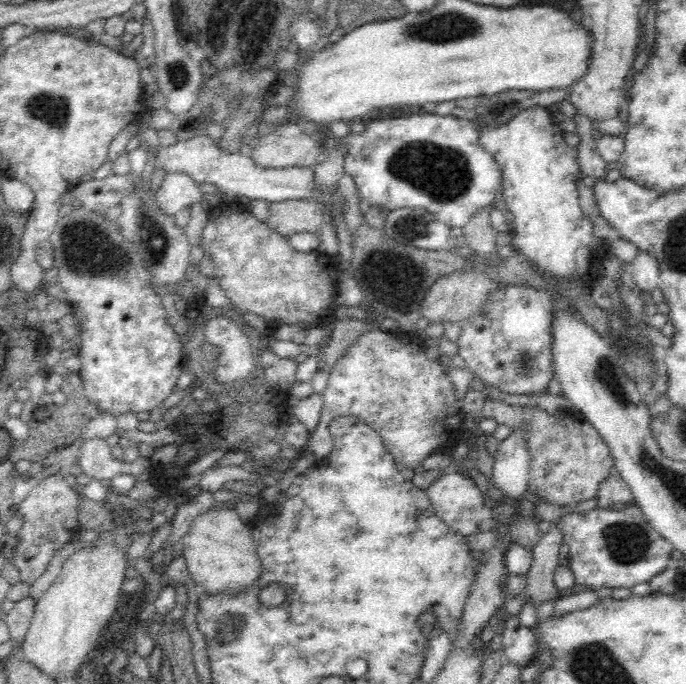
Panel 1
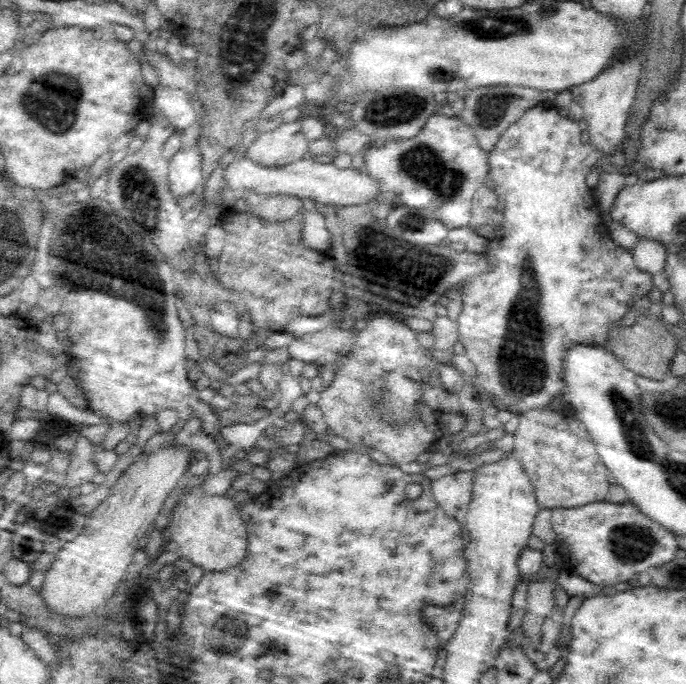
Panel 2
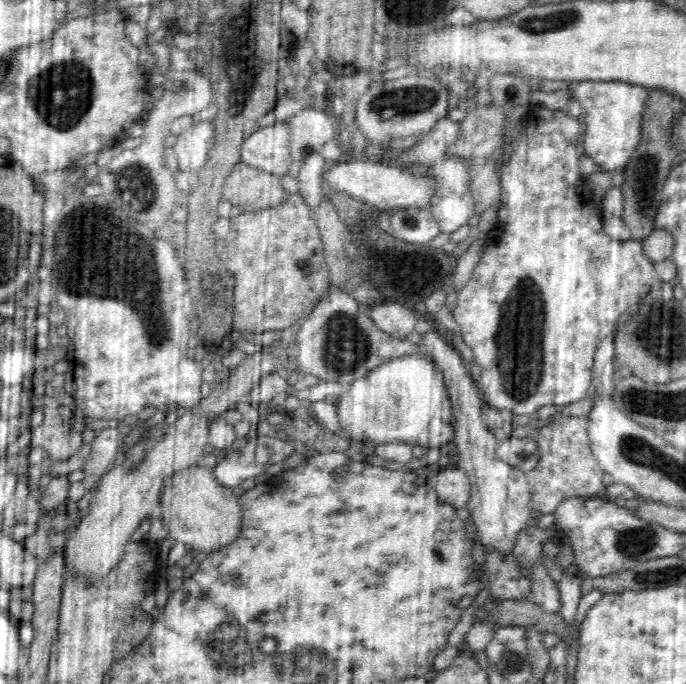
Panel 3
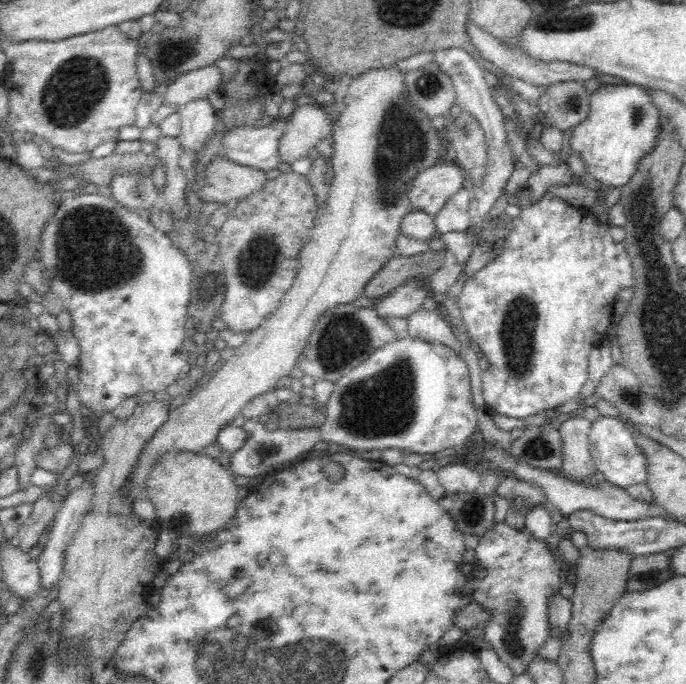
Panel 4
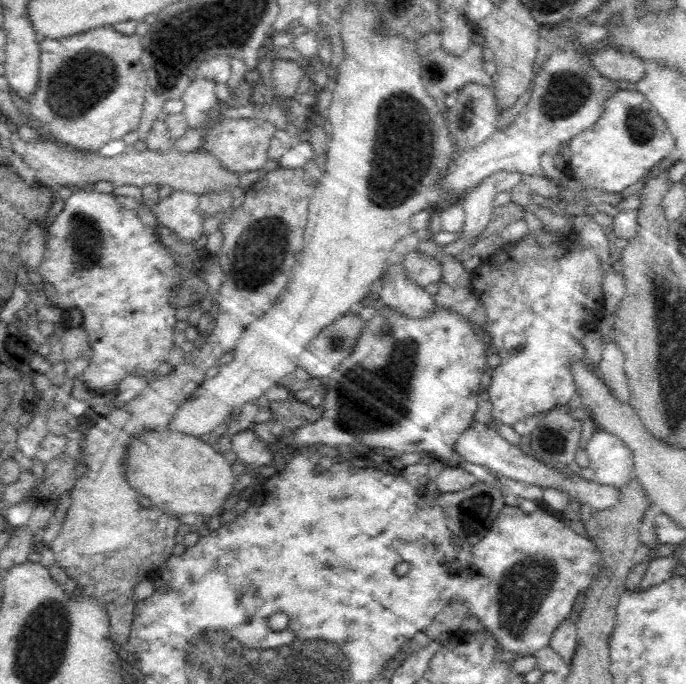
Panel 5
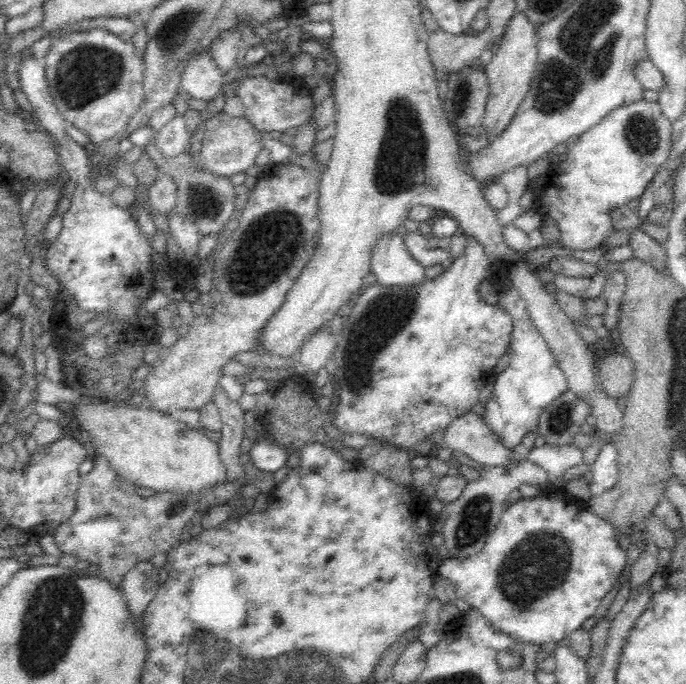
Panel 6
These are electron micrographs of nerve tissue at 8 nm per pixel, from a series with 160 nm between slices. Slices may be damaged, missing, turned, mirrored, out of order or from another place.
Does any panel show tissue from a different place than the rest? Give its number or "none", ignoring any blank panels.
none

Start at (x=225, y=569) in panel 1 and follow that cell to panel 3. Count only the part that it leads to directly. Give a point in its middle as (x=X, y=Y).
(x=206, y=517)

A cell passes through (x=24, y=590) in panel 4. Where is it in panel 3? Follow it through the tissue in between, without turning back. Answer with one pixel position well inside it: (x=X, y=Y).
(x=18, y=568)

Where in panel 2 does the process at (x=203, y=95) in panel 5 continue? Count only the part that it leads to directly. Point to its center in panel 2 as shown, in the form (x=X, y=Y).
(x=185, y=168)

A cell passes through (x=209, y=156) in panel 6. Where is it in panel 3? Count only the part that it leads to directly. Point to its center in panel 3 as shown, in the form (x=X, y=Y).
(x=268, y=150)

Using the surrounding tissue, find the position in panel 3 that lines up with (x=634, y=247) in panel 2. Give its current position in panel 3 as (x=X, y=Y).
(x=634, y=247)

